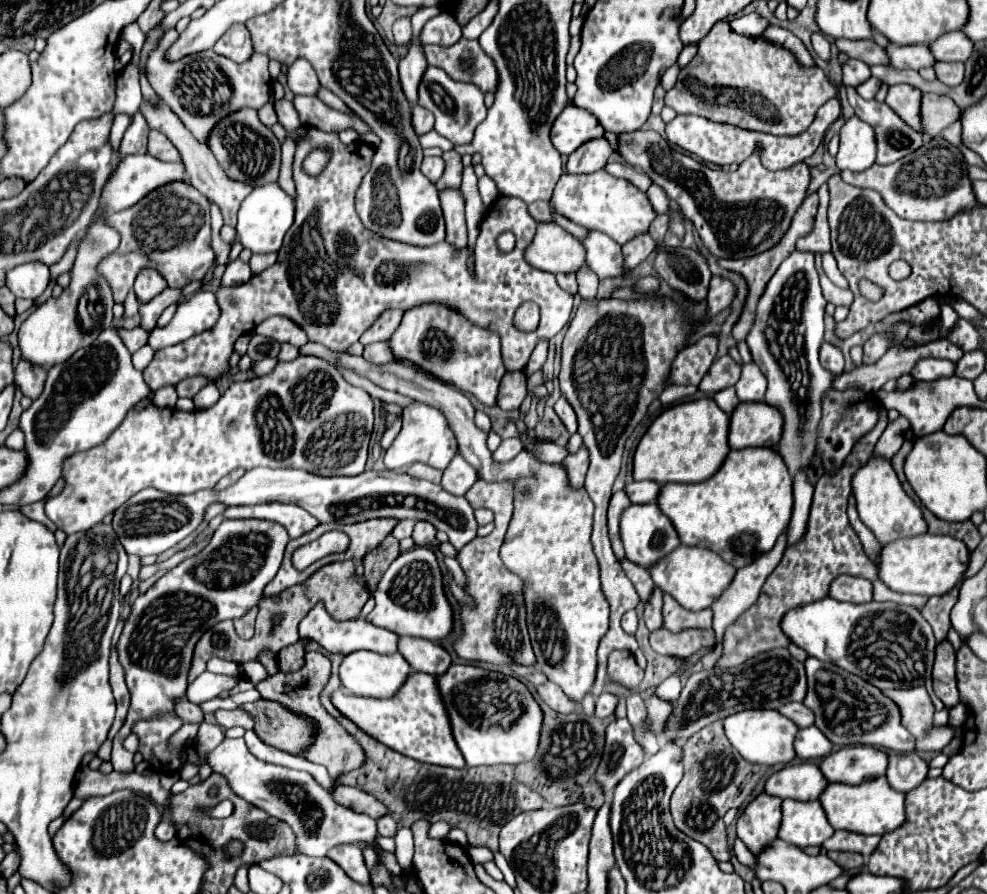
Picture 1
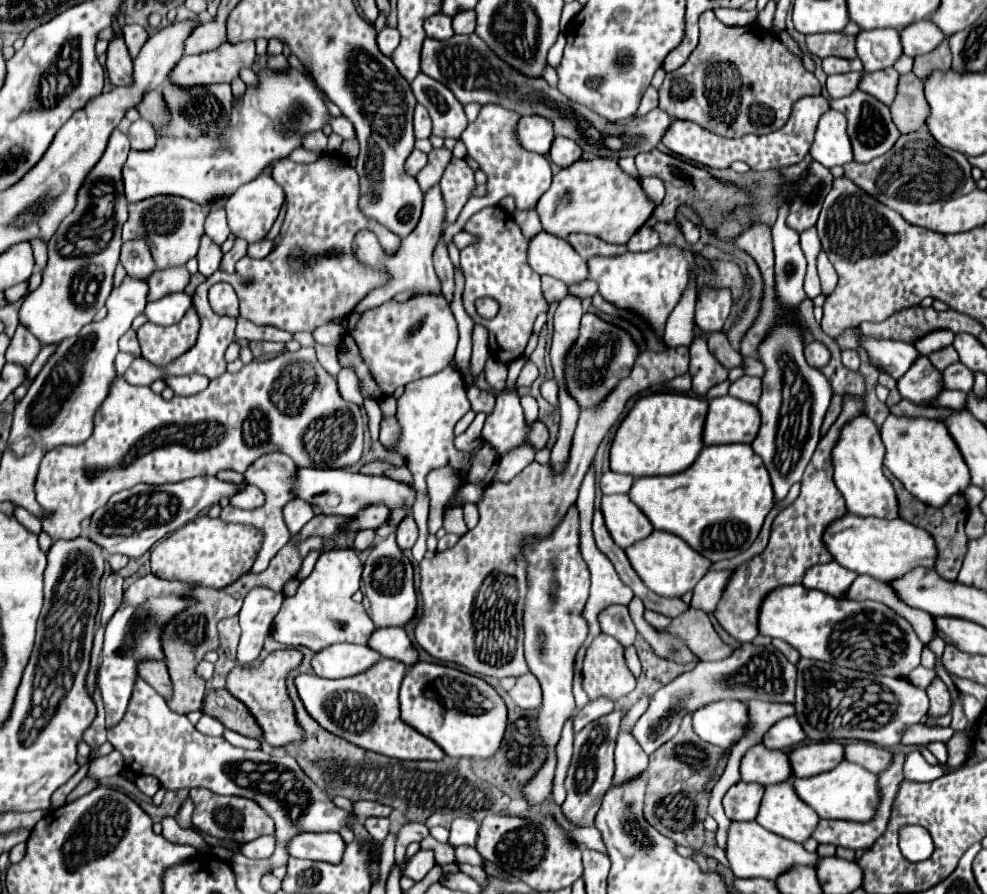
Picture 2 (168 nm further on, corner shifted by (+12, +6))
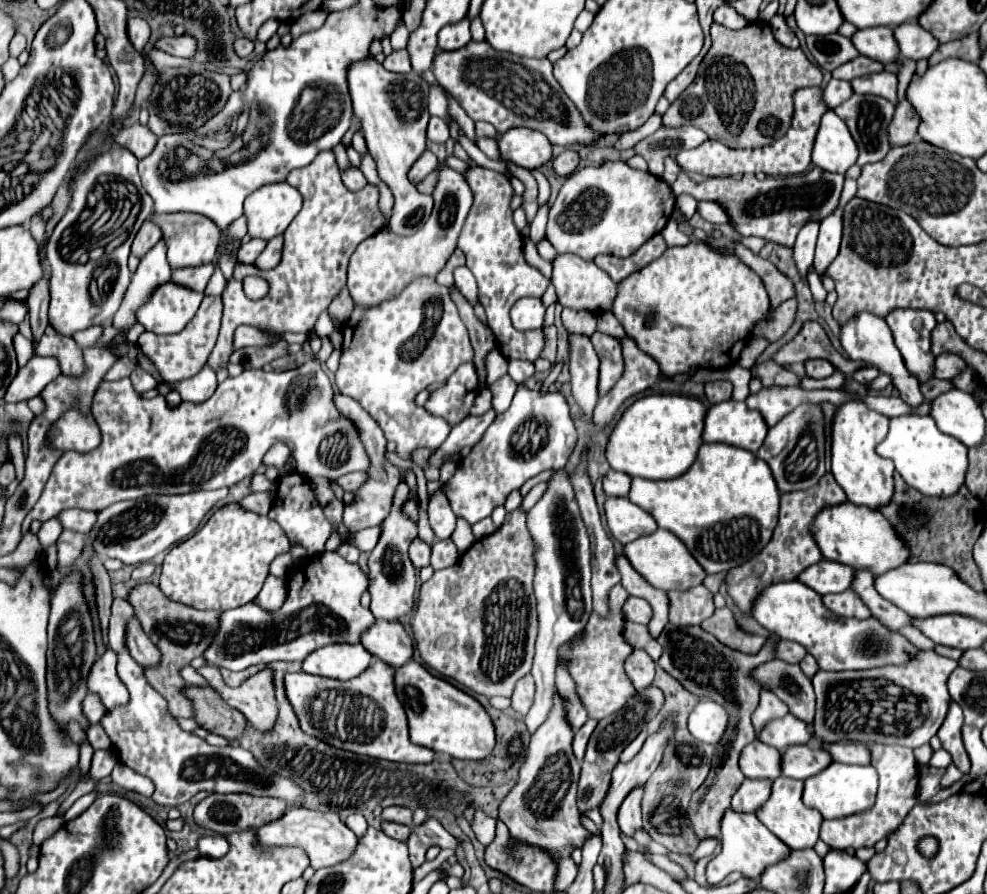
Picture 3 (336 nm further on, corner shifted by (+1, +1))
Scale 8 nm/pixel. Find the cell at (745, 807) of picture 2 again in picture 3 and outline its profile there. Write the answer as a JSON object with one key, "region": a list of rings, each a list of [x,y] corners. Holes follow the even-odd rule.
{"region":[[[746,779],[732,797],[732,809],[738,813],[756,813],[770,797],[772,781]]]}

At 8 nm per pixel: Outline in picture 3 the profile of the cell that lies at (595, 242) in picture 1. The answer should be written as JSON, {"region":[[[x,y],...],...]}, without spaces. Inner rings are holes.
{"region":[[[690,241],[690,243],[684,245],[684,247],[668,247],[658,259],[654,259],[652,263],[648,263],[648,265],[642,267],[640,271],[636,271],[636,273],[628,275],[626,279],[622,279],[616,287],[618,287],[618,293],[616,293],[614,303],[612,303],[612,313],[614,313],[616,319],[622,323],[622,327],[626,329],[626,333],[636,341],[636,345],[638,345],[644,353],[652,355],[652,357],[660,363],[662,371],[668,373],[668,375],[676,375],[676,373],[688,371],[690,367],[724,367],[724,365],[736,363],[736,359],[740,357],[740,351],[744,349],[744,345],[746,345],[746,341],[748,341],[748,337],[750,337],[752,327],[764,317],[764,313],[766,313],[768,307],[770,307],[770,299],[768,299],[768,295],[766,295],[764,283],[760,281],[758,275],[754,275],[754,271],[752,271],[746,263],[742,263],[734,253],[722,253],[722,251],[712,249],[712,247],[708,247],[706,243],[700,243],[700,241]]]}

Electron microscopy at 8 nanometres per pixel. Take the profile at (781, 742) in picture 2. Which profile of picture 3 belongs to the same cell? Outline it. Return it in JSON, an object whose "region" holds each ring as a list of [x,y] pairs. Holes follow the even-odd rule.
{"region":[[[788,713],[784,719],[774,719],[772,723],[768,723],[758,739],[766,745],[776,747],[778,751],[786,751],[794,745],[806,745],[812,739],[812,733],[804,721]]]}

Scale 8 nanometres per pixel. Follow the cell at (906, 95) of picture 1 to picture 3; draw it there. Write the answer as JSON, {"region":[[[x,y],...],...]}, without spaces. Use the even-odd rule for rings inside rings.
{"region":[[[880,71],[876,75],[864,75],[860,79],[852,79],[852,87],[856,93],[870,93],[888,99],[890,103],[898,103],[898,77],[896,73]]]}

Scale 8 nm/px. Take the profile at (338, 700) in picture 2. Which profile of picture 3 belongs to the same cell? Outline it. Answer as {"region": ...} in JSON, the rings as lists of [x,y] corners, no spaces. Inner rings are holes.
{"region":[[[376,659],[368,671],[350,681],[336,681],[304,671],[288,673],[284,681],[288,699],[300,719],[300,727],[308,731],[308,735],[316,735],[334,747],[358,755],[398,763],[432,763],[434,751],[422,745],[414,745],[408,739],[408,719],[396,695],[394,675],[394,667]]]}

